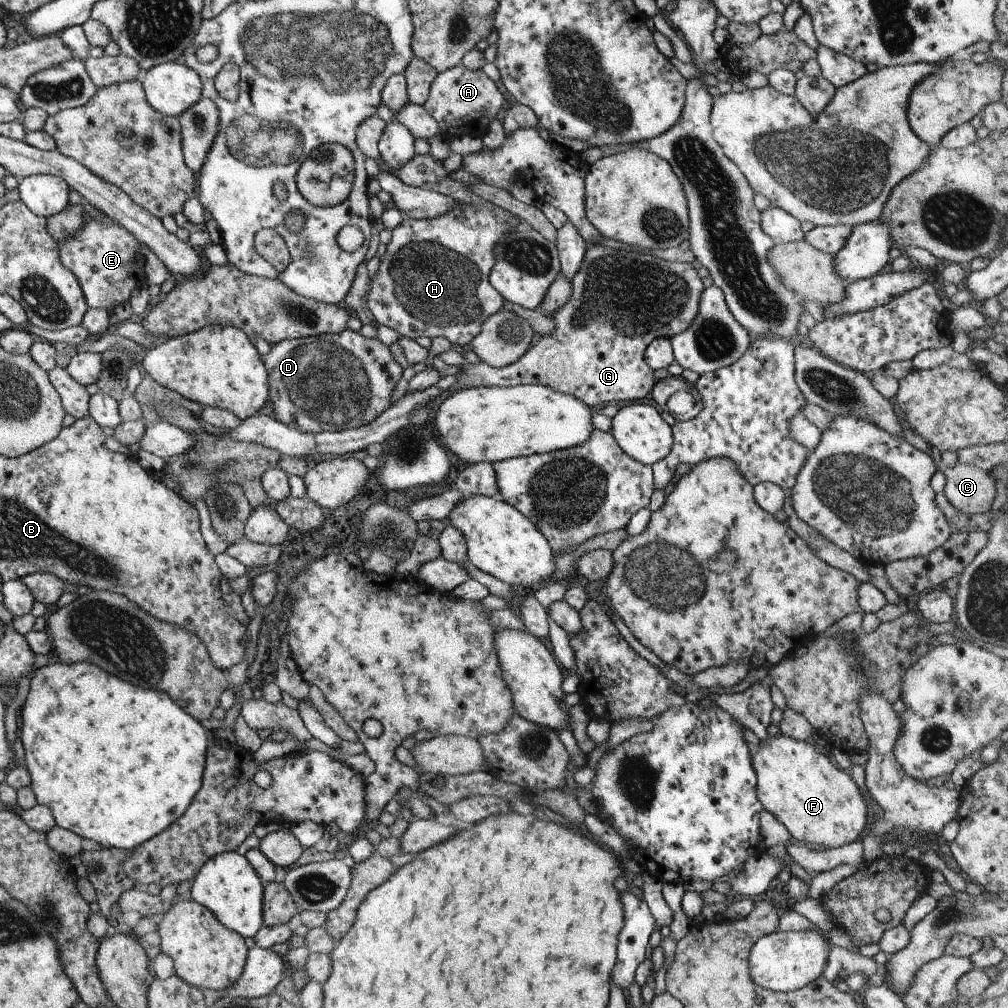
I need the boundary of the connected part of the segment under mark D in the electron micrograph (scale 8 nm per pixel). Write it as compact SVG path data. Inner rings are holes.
M349 328L337 334L286 339L271 345L270 348L262 357L262 362L267 372L268 401L272 404L273 420L289 428L296 428L303 434L339 432L369 424L391 406L392 391L402 374L402 369L393 360L385 344L377 339L365 338Z

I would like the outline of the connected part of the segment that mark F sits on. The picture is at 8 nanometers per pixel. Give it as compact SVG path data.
M776 734L772 738L766 737L765 741L759 741L754 750L751 750L752 756L752 768L756 777L756 798L761 804L761 807L771 813L771 817L774 816L780 823L783 824L787 832L792 838L800 842L804 842L807 846L812 846L813 848L820 849L833 849L844 846L845 844L850 844L859 840L862 840L863 831L865 830L867 805L861 794L862 788L856 786L853 782L848 771L837 769L831 762L829 762L829 757L827 753L819 750L810 740L806 741L793 741L792 739L787 739L781 734Z

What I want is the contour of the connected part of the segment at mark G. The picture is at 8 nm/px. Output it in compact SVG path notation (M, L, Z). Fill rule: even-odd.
M594 245L586 249L581 267L570 284L571 295L567 304L553 312L550 318L553 322L551 334L543 338L536 337L521 358L504 368L489 367L481 361L477 364L463 364L455 376L455 384L444 395L470 387L540 385L559 394L575 396L594 410L607 405L607 402L632 403L633 400L643 400L655 382L652 369L644 362L645 348L654 339L670 339L693 323L707 281L703 272L695 270L690 263L666 262L641 251L627 252Z

